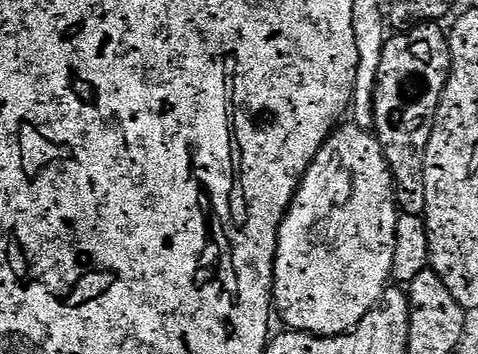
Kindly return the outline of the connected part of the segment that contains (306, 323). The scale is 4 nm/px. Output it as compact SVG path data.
M344 122L328 137L327 142L318 150L314 162L309 166L308 173L300 181L300 189L292 200L284 221L280 224L278 246L276 247L276 265L272 279L272 298L275 311L285 320L287 327L293 332L309 332L312 336L343 336L351 332L366 318L366 314L382 298L384 289L389 287L394 262L395 232L398 217L396 207L396 185L392 179L392 170L388 167L388 159L384 157L384 148L369 129L359 128L354 122Z

